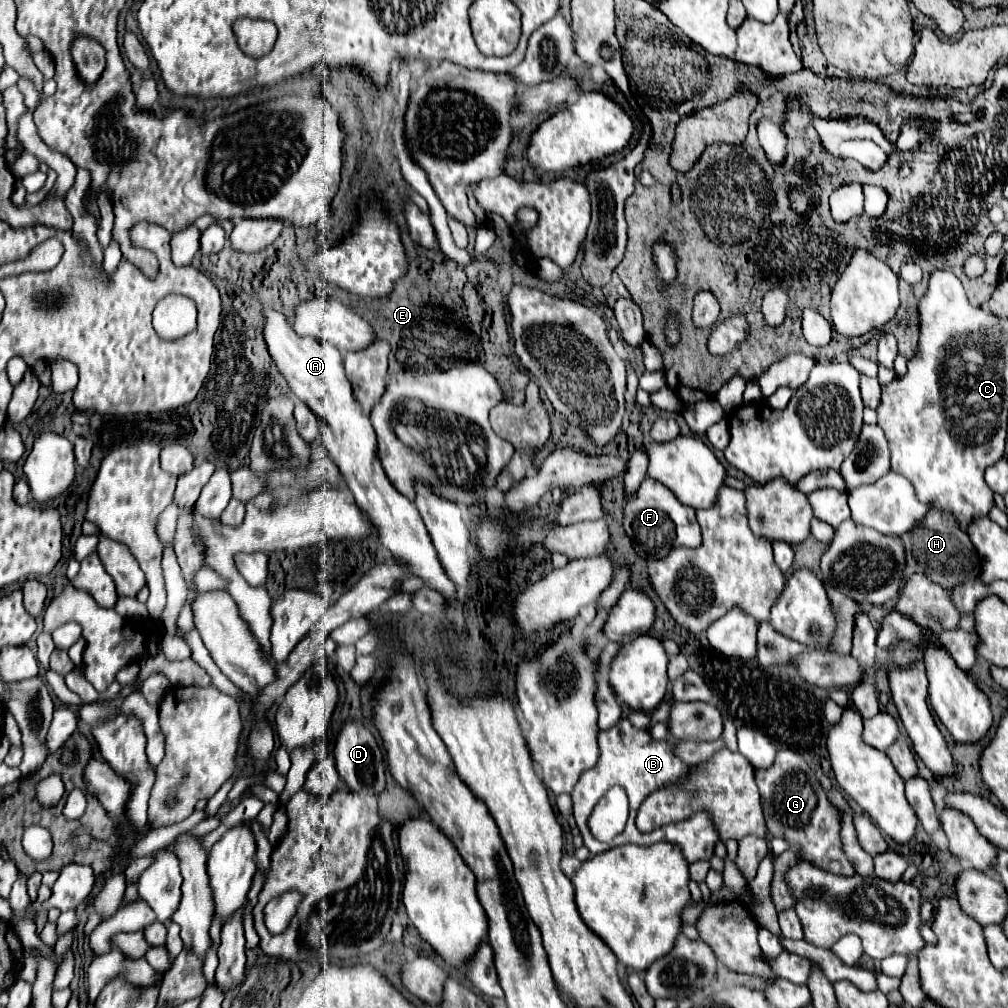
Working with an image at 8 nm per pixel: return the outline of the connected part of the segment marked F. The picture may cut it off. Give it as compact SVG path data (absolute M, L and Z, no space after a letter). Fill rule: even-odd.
M647 477L637 495L625 505L625 531L633 541L633 549L643 559L663 559L673 549L679 547L699 547L701 545L701 529L695 519L695 509L683 505L671 489L667 489L663 483Z

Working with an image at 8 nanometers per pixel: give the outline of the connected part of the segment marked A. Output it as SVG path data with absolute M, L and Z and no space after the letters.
M265 309L265 317L265 341L269 353L281 369L283 377L287 379L293 395L303 399L309 405L309 409L319 417L321 441L335 465L339 467L357 505L375 525L377 541L385 549L389 549L393 557L405 561L413 569L413 575L425 579L427 587L441 589L441 593L447 593L447 597L457 597L455 585L447 581L447 575L439 565L431 537L419 517L417 507L413 505L413 501L403 497L391 485L391 481L387 481L387 475L383 473L381 461L377 457L377 437L373 425L351 391L351 385L343 369L341 353L323 341L315 341L313 337L295 335L291 323L277 311Z

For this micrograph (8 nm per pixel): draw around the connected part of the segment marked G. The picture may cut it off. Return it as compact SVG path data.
M779 751L775 765L771 769L757 769L755 779L761 791L761 803L769 833L789 843L789 849L773 859L775 871L771 879L771 901L777 913L795 907L795 897L791 895L791 889L787 885L787 871L801 861L833 875L853 877L855 869L847 861L839 845L839 815L827 801L825 789L821 787L813 769L795 753Z

